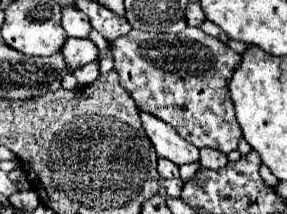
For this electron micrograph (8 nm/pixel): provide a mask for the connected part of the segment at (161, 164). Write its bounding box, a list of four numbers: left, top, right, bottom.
[158,158,180,178]

